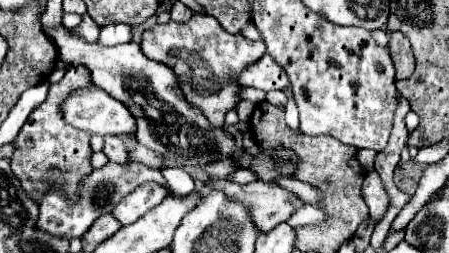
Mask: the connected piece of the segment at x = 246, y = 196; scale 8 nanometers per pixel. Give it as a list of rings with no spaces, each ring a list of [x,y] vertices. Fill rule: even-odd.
[[[217,180],[217,182],[207,182],[207,186],[219,188],[225,194],[229,194],[233,200],[243,202],[251,210],[251,216],[255,216],[257,222],[255,226],[259,226],[259,230],[263,232],[273,230],[281,222],[287,222],[295,210],[305,206],[305,202],[299,196],[287,192],[277,184],[251,182],[247,186],[239,186],[227,180]]]

